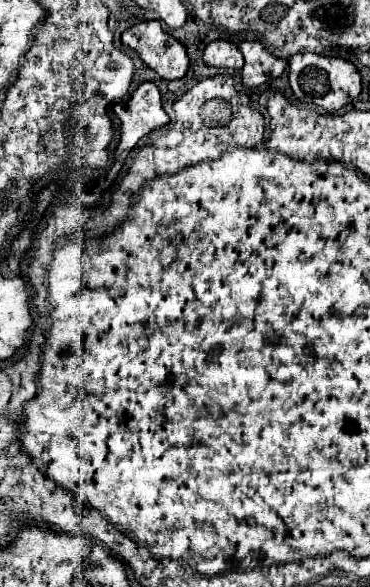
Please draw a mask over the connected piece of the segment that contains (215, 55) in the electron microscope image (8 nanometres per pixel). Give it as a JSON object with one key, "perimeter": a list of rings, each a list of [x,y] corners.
{"perimeter":[[[229,40],[211,42],[203,52],[203,62],[207,66],[215,66],[215,68],[229,68],[229,70],[243,68],[243,56],[241,56],[237,44],[229,42]]]}

